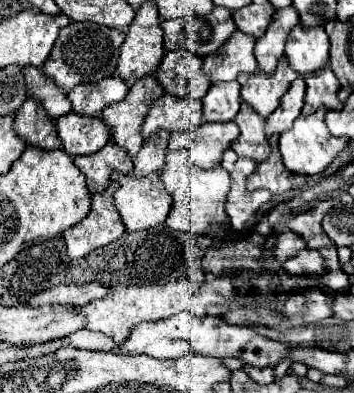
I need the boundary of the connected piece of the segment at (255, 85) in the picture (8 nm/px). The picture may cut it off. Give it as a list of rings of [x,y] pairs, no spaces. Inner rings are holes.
[[[283,57],[273,75],[263,75],[263,73],[239,75],[237,81],[241,85],[243,101],[249,103],[259,115],[269,117],[279,107],[279,99],[285,95],[295,77],[299,75],[291,71],[287,57]]]

